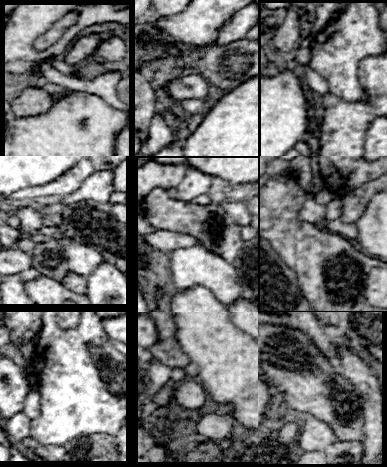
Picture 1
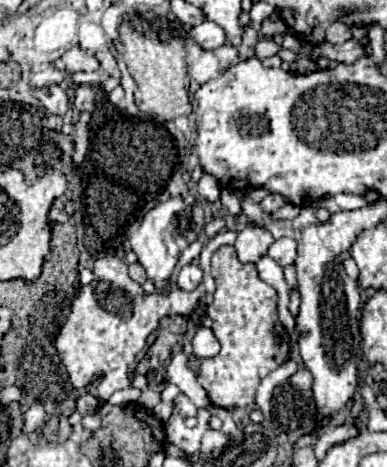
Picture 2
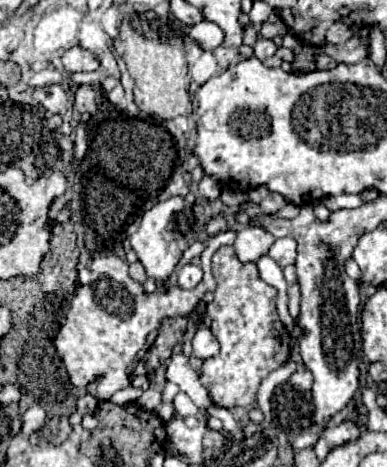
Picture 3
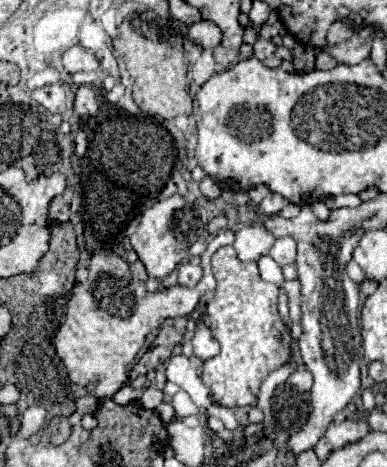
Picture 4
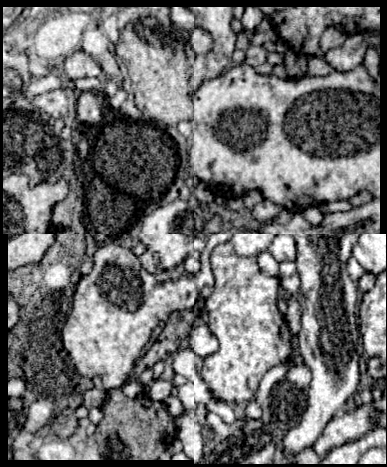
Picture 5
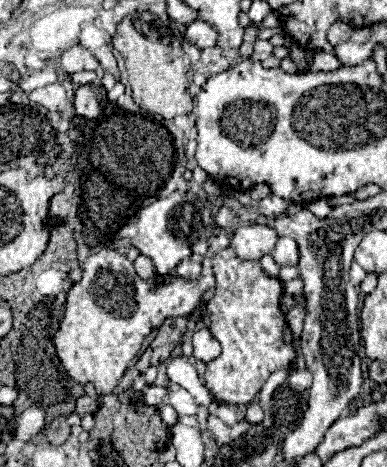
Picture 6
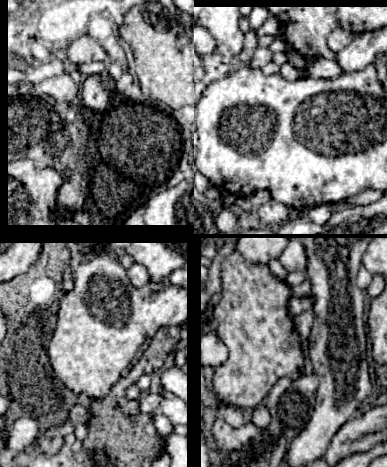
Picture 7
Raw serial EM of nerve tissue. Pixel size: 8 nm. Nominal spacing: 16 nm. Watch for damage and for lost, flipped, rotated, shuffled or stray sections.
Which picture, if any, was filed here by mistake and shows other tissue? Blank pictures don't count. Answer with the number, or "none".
1

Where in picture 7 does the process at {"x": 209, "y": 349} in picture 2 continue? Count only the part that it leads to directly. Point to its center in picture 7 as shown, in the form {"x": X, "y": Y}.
{"x": 214, "y": 353}

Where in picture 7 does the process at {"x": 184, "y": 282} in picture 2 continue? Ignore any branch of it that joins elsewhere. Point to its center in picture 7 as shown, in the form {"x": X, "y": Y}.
{"x": 181, "y": 278}

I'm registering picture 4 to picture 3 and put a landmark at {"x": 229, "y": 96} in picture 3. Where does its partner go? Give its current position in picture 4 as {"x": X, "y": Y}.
{"x": 229, "y": 96}

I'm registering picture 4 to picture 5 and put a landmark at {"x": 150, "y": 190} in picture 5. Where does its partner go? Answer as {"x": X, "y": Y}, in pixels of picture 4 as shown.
{"x": 147, "y": 184}

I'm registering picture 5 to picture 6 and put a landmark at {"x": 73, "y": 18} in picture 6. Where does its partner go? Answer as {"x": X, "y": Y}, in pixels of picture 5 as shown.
{"x": 76, "y": 24}

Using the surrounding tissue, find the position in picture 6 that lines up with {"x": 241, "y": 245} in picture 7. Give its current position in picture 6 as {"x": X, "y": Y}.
{"x": 234, "y": 241}

